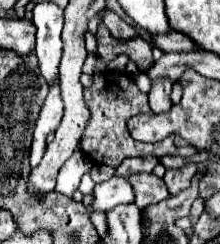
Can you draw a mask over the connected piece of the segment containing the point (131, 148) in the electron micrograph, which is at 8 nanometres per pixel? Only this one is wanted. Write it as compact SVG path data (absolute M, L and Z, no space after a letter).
M105 70L105 72L93 76L93 84L89 88L85 88L85 100L87 100L87 106L91 110L91 120L89 120L89 126L83 134L81 150L91 162L117 168L129 156L151 154L151 156L159 158L159 156L167 156L167 154L173 154L173 156L177 154L177 148L173 144L173 136L167 136L165 140L155 142L155 144L131 140L131 134L127 132L125 122L135 114L151 112L151 108L147 104L147 94L143 94L137 88L137 84L131 76L121 74L121 72L113 72L113 70Z

